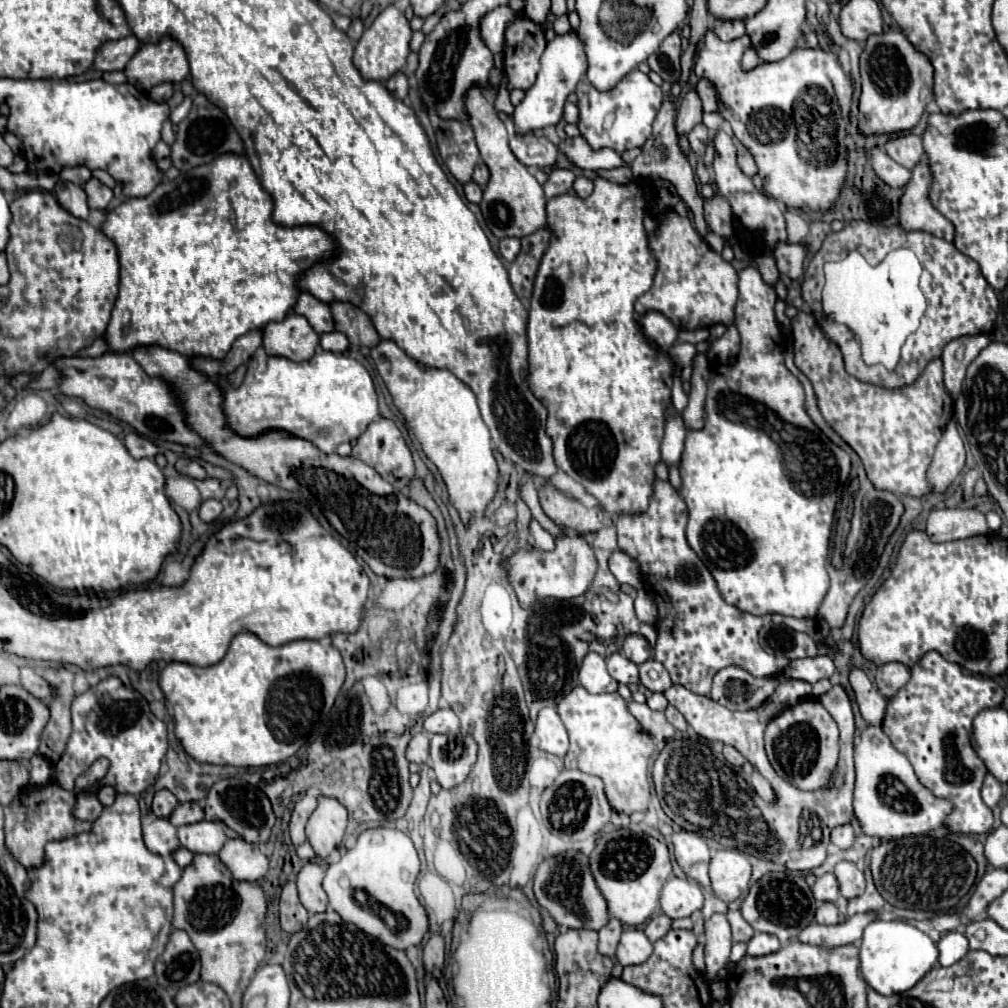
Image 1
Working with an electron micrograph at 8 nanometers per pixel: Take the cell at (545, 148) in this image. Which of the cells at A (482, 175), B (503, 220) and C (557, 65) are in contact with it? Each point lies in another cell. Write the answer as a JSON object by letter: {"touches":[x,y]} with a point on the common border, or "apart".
{"A":"apart","B":{"touches":[516,156]},"C":{"touches":[527,131]}}

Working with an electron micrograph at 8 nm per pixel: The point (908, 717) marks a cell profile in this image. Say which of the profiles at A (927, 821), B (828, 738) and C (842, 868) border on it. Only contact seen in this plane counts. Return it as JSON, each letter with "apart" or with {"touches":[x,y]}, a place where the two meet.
{"A":{"touches":[917,775]},"B":"apart","C":"apart"}

